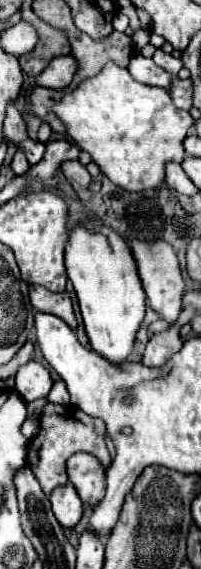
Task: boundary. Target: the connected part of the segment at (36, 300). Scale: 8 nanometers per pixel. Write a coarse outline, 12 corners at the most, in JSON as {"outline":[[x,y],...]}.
{"outline":[[30,286],[30,302],[38,312],[62,318],[76,330],[72,300],[66,292]]}

